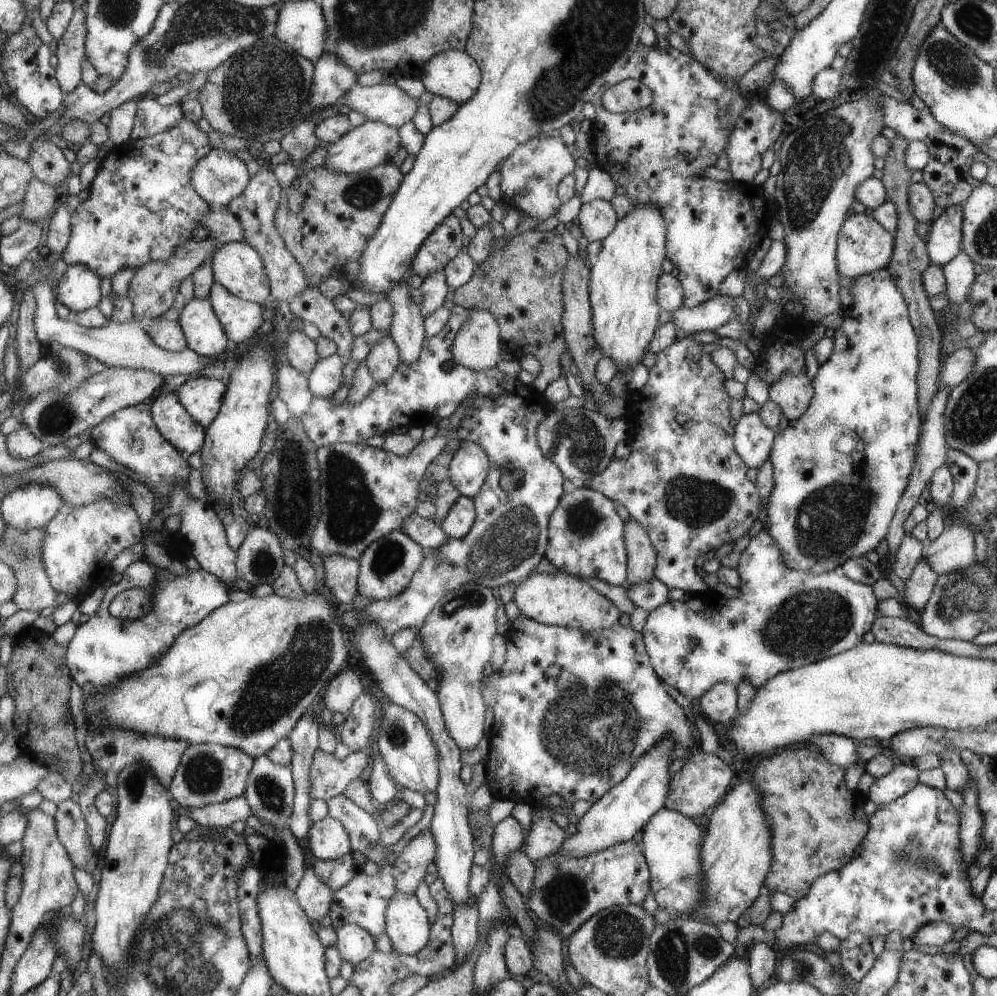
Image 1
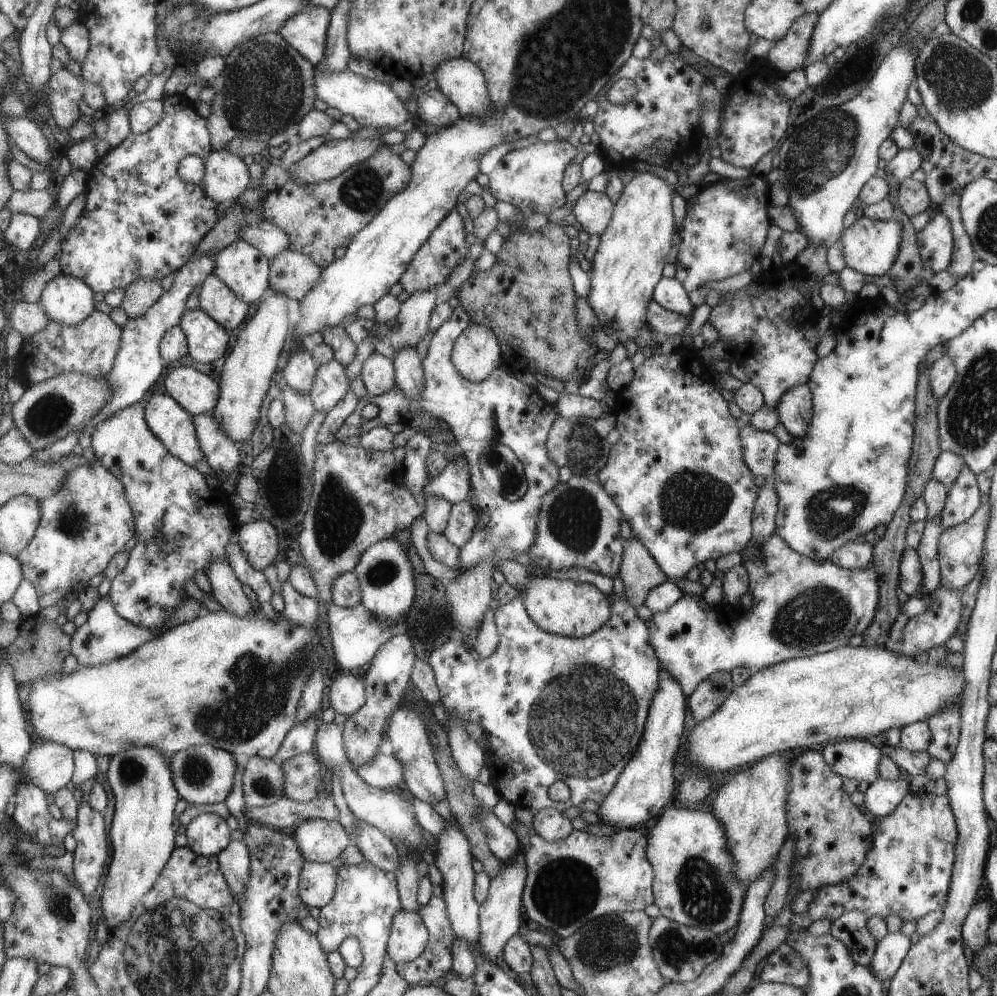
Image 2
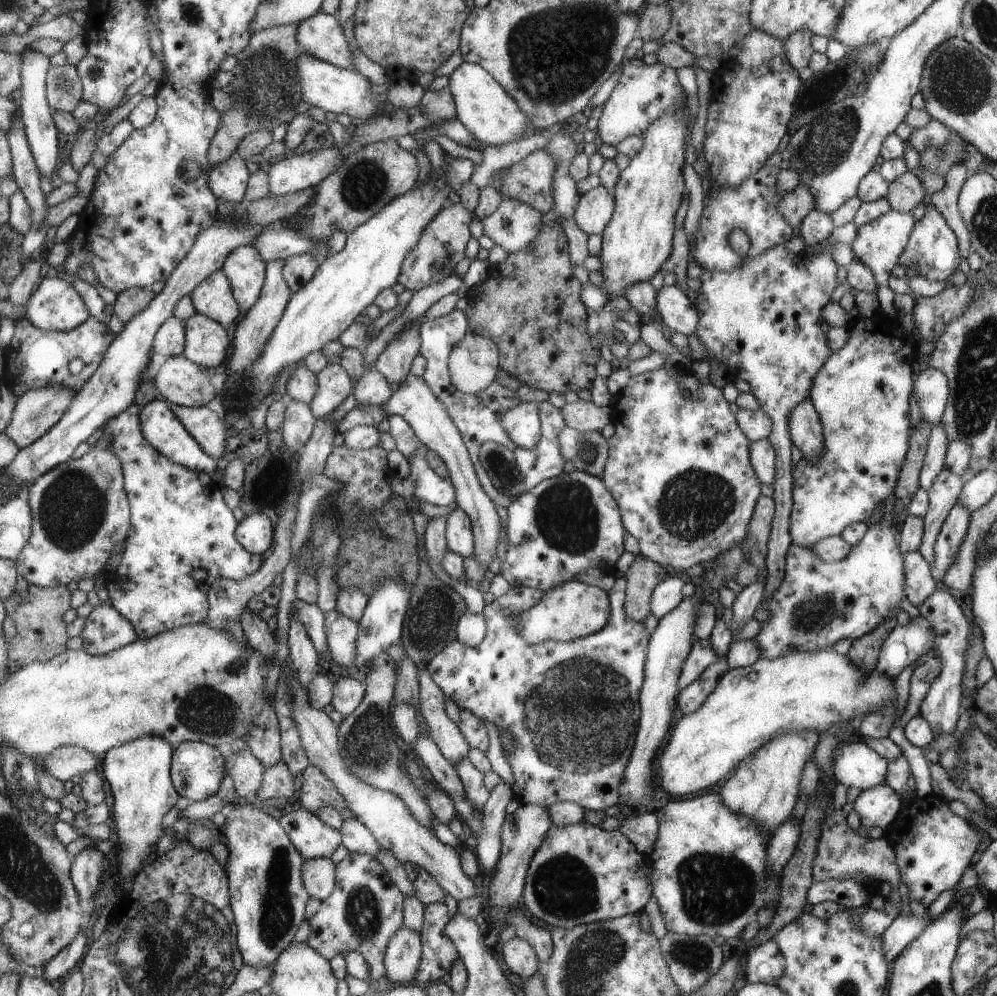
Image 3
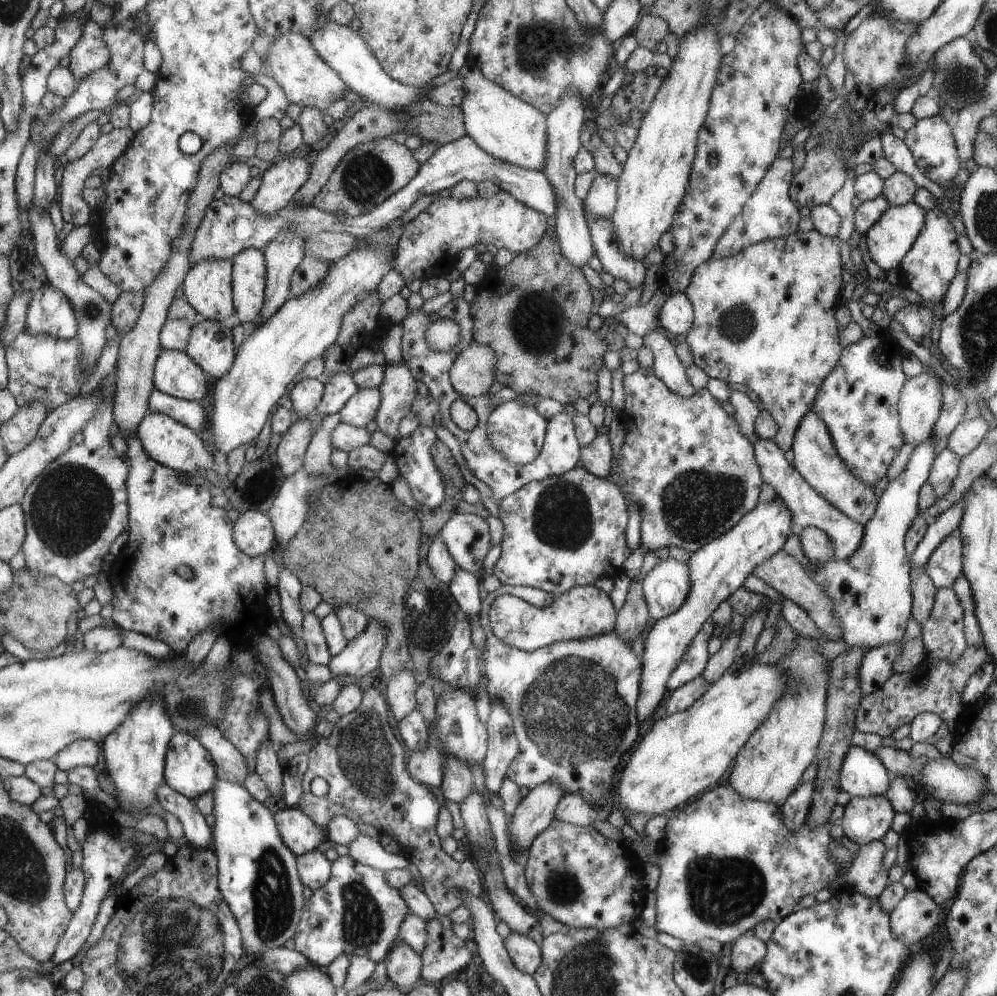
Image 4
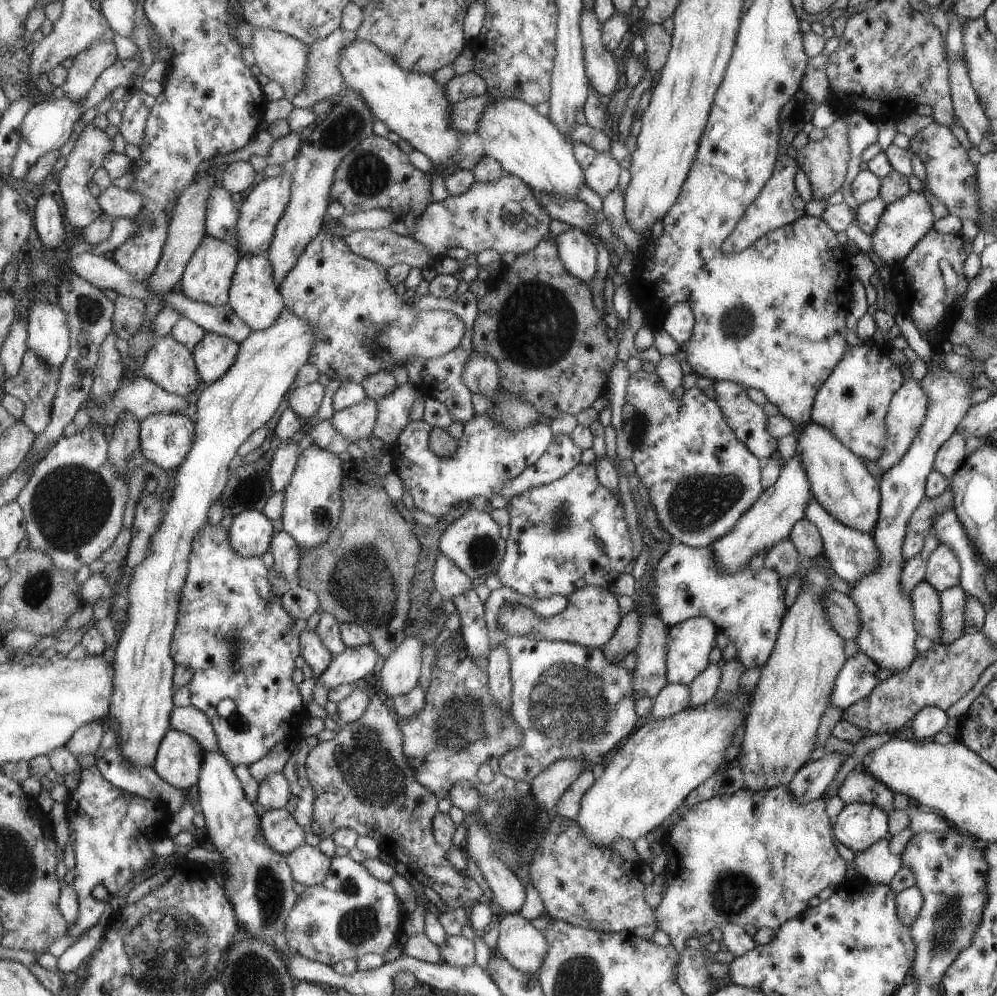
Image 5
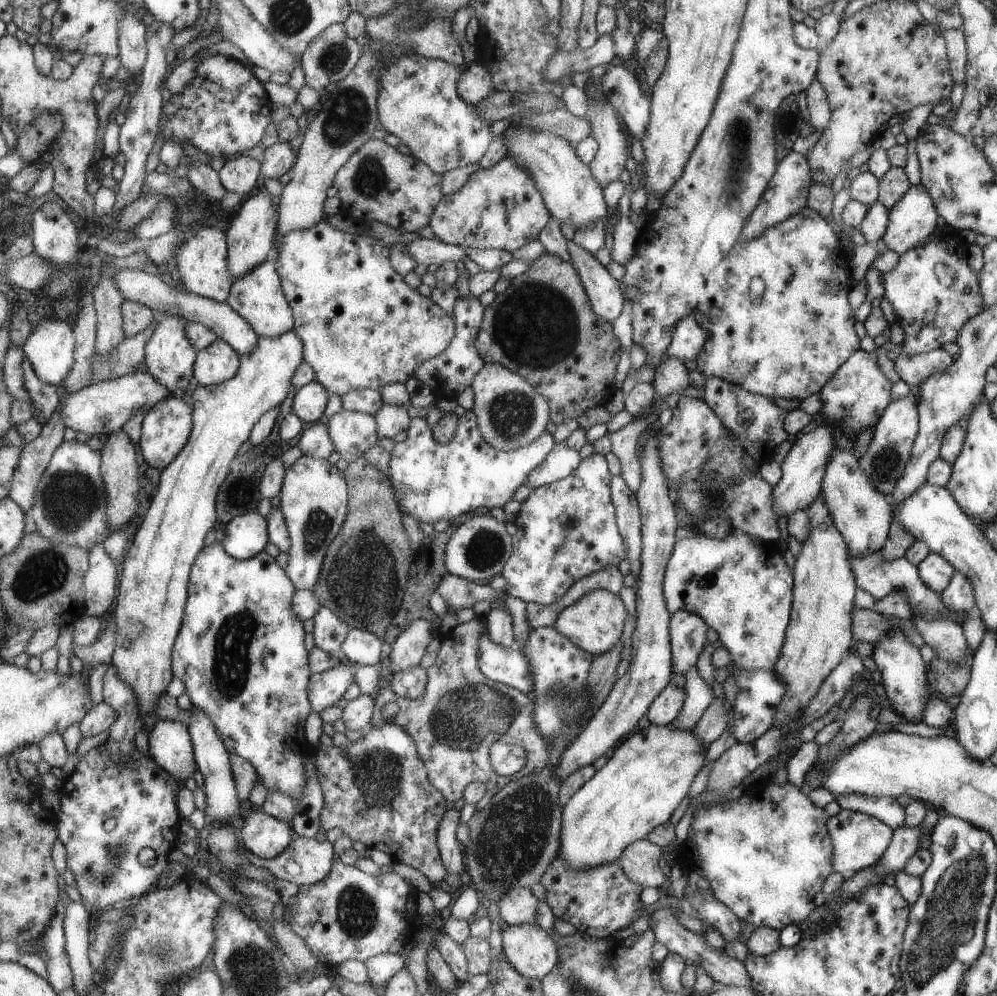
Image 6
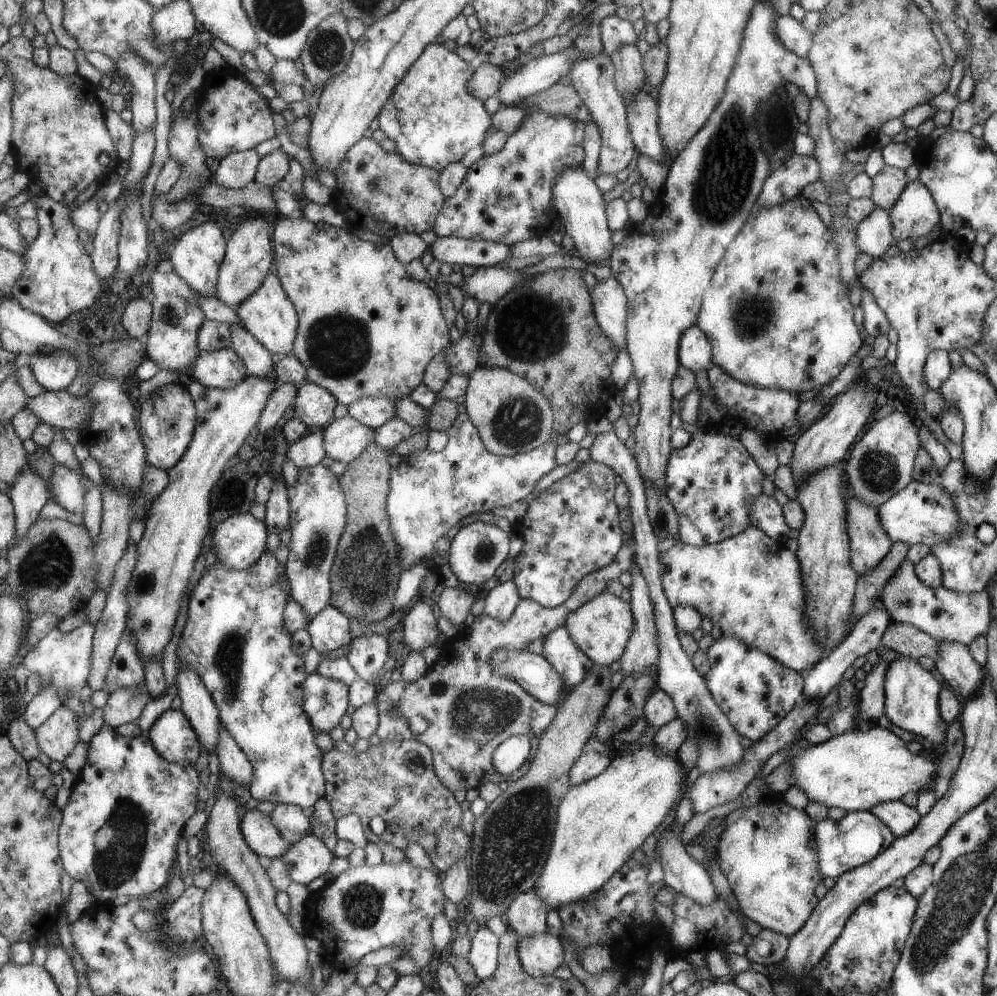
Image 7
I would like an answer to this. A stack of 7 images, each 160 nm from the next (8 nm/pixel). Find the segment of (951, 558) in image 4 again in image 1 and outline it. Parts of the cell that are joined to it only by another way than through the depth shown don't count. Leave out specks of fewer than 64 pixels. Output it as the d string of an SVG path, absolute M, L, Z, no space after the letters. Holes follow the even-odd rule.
M948 449L945 466L950 470L954 480L949 504L953 504L957 512L975 490L978 462L961 451Z

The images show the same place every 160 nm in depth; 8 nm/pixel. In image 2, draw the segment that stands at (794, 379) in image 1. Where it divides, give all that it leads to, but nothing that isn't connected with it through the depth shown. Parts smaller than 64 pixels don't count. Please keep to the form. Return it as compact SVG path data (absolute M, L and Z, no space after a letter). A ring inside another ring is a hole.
M806 383L792 386L777 401L779 422L793 438L801 438L811 420L811 390Z

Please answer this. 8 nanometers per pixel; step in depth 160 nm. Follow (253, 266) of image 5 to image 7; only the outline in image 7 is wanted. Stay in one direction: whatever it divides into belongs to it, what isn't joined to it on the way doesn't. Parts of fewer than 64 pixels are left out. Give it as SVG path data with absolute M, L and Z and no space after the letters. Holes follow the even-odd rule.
M269 273L261 288L258 288L255 293L248 296L244 301L241 301L241 304L234 311L239 316L241 324L248 331L251 331L251 334L258 338L276 358L294 352L300 315L293 301L289 298L284 283L278 274Z

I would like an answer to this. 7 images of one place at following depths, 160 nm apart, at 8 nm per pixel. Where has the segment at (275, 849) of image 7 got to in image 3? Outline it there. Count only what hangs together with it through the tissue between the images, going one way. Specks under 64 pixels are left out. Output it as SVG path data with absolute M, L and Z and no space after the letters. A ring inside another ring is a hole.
M302 807L280 818L304 861L313 858L332 858L335 850L342 846L343 834L328 826L318 814L312 814Z

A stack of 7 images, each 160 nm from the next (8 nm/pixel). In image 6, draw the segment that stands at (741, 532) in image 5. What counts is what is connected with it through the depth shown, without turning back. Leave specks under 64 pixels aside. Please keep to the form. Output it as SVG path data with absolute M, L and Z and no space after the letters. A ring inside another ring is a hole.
M831 423L815 426L807 434L800 433L791 439L791 449L780 464L782 476L772 487L773 512L783 517L793 514L795 510L804 510L820 494L821 482L824 480L825 466L836 449L831 436Z

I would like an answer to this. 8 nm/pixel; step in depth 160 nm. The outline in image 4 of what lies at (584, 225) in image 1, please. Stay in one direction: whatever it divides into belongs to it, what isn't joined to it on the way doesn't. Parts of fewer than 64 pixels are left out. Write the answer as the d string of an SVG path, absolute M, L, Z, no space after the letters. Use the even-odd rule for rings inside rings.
M595 171L595 178L591 180L582 209L591 218L610 218L614 210L617 194L617 178L599 174Z

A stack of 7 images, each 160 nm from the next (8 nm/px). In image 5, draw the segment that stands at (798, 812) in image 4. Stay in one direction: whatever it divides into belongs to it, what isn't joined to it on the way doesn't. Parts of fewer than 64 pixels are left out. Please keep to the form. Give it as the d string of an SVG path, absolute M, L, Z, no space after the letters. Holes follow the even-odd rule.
M826 751L825 756L819 760L810 760L801 766L788 783L793 800L805 804L820 799L845 759L845 753Z

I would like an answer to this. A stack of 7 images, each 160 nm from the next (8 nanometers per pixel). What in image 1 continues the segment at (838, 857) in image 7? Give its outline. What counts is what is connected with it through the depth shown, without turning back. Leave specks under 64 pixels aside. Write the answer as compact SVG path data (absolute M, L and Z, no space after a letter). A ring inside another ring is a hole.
M896 761L887 774L874 778L868 790L867 800L874 802L877 807L888 805L908 793L917 783L917 768Z

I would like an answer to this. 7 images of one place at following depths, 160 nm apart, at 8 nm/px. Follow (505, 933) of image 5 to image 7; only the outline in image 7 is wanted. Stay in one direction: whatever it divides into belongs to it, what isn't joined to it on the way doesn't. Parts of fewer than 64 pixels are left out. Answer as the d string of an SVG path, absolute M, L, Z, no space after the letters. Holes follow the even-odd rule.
M547 933L516 936L517 956L522 969L532 977L544 977L563 963L563 948L557 937Z

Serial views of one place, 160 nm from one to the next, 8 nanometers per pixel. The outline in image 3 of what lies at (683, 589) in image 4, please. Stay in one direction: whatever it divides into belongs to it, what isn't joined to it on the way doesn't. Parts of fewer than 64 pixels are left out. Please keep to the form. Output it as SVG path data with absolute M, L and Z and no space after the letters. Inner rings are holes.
M666 573L663 580L653 586L648 605L649 614L653 614L653 617L658 620L673 610L683 599L681 588L686 582L686 580Z

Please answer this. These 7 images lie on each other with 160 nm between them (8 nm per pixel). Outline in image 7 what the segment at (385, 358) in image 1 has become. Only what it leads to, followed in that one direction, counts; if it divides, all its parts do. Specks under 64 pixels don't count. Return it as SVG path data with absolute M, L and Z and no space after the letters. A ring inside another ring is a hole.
M351 415L335 418L324 429L326 451L334 461L354 461L374 440L376 429L359 422Z

